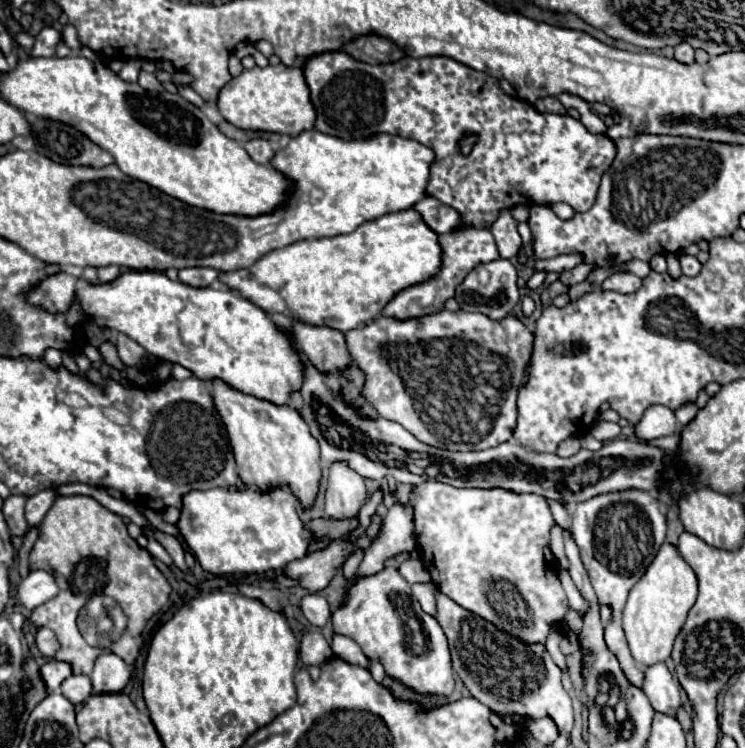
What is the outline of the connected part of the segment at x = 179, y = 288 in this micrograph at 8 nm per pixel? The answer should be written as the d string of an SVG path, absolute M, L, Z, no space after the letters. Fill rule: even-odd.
M126 271L114 283L106 285L90 285L82 277L72 277L66 273L52 275L44 279L38 287L28 293L30 303L50 311L50 313L64 313L68 311L72 299L82 303L84 313L92 315L98 325L116 329L126 333L138 345L142 345L150 355L162 361L178 363L192 371L200 379L222 379L232 389L266 399L274 405L288 405L290 393L300 391L304 381L304 363L294 347L294 341L288 339L286 331L280 331L272 317L264 313L260 307L250 303L248 299L232 293L232 291L216 291L212 287L188 287L180 281L170 281L160 271Z

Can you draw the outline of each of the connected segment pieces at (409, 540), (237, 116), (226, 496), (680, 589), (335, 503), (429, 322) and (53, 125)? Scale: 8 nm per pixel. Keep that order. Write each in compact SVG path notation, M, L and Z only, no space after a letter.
M394 503L384 517L384 529L378 541L364 555L364 561L358 567L358 575L372 575L380 571L388 557L402 551L410 553L414 545L414 511L410 505Z
M282 63L268 65L264 69L254 67L242 71L238 77L232 77L232 81L220 89L216 105L222 117L240 129L274 131L290 137L298 135L300 131L314 129L314 119L316 119L302 69L286 67Z
M276 487L268 493L252 491L252 489L208 489L208 491L190 491L182 499L180 519L176 521L176 527L184 539L184 543L190 547L198 563L204 571L212 575L228 575L228 573L266 573L270 569L282 569L286 563L294 559L302 559L306 555L306 549L312 541L312 535L306 531L304 523L296 515L298 499L286 489Z
M664 543L644 573L644 577L632 587L628 603L624 607L624 635L630 645L632 657L638 665L650 667L662 663L672 653L672 643L680 633L690 607L698 595L698 579L688 563L680 557L678 549L670 543Z
M332 463L326 491L326 517L352 519L358 517L360 507L368 499L364 479L356 475L346 463Z
M446 309L408 321L376 317L372 323L346 333L348 351L366 375L362 393L378 415L400 423L418 441L448 451L480 451L512 439L516 427L516 395L526 381L524 369L530 359L532 341L534 335L516 317L492 321L480 313L452 313Z
M32 119L30 139L40 155L64 163L64 165L88 165L104 167L114 163L112 155L92 143L78 129L52 121L52 119Z

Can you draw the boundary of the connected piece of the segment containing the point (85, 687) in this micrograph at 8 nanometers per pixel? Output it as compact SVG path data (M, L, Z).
M70 675L68 679L64 679L62 683L62 695L74 703L80 705L84 703L90 695L92 695L92 683L88 675Z

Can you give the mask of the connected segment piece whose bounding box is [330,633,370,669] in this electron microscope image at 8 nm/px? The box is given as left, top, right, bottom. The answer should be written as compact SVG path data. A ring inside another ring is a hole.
M334 633L332 637L332 651L336 657L340 657L342 661L350 663L350 665L358 665L364 669L370 669L370 661L368 657L362 653L362 649L358 647L358 643L354 639L348 639L346 635L338 635Z

